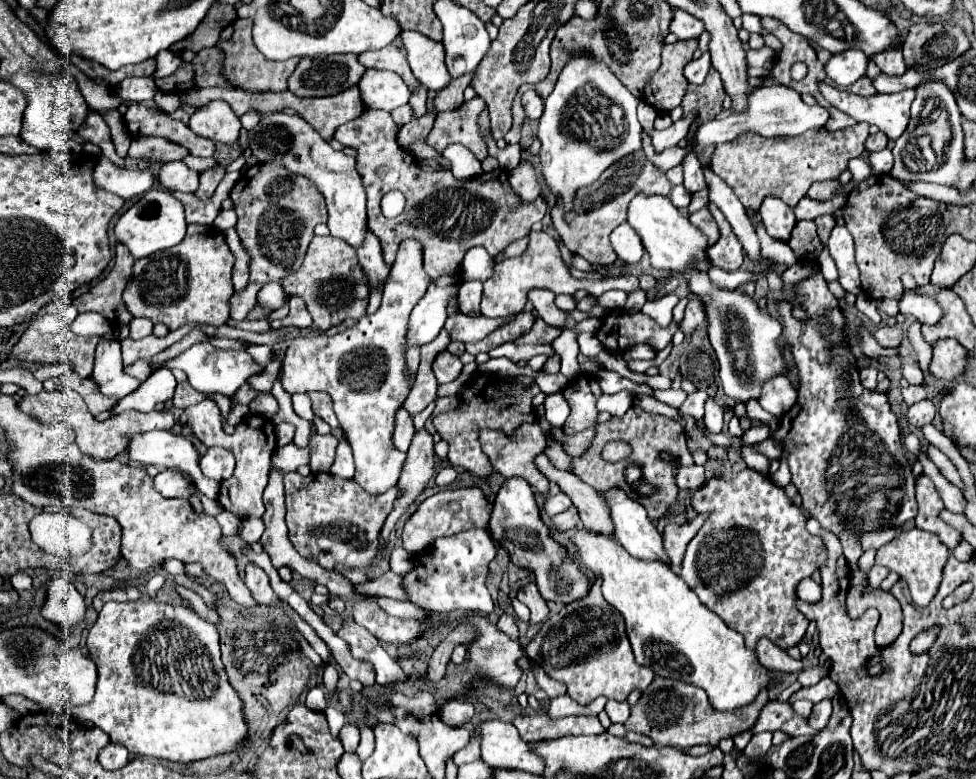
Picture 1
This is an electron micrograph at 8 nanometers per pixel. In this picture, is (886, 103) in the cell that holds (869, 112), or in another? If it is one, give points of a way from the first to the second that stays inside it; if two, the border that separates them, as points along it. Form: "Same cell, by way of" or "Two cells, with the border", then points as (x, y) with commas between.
Same cell, by way of (878, 108)

